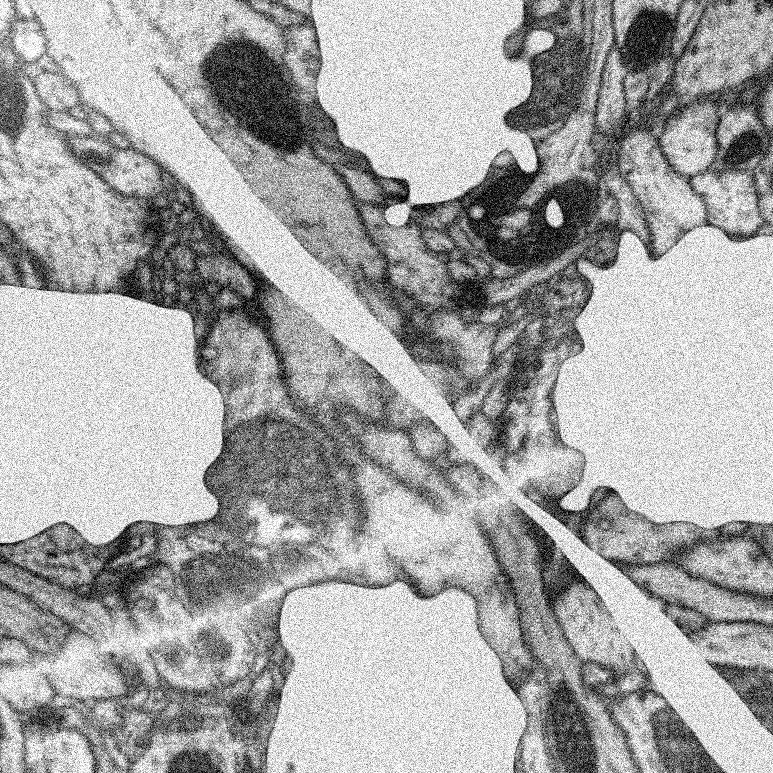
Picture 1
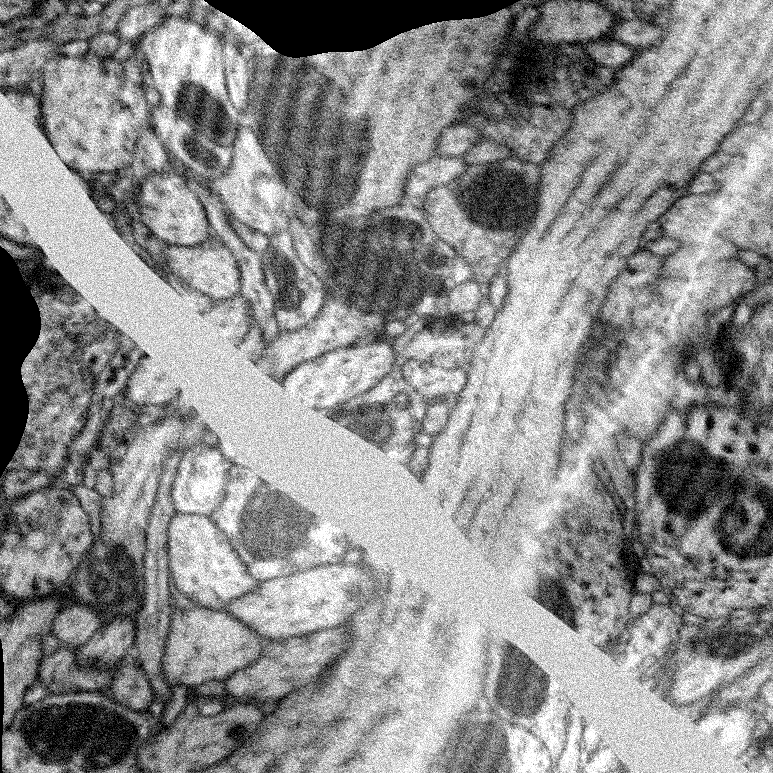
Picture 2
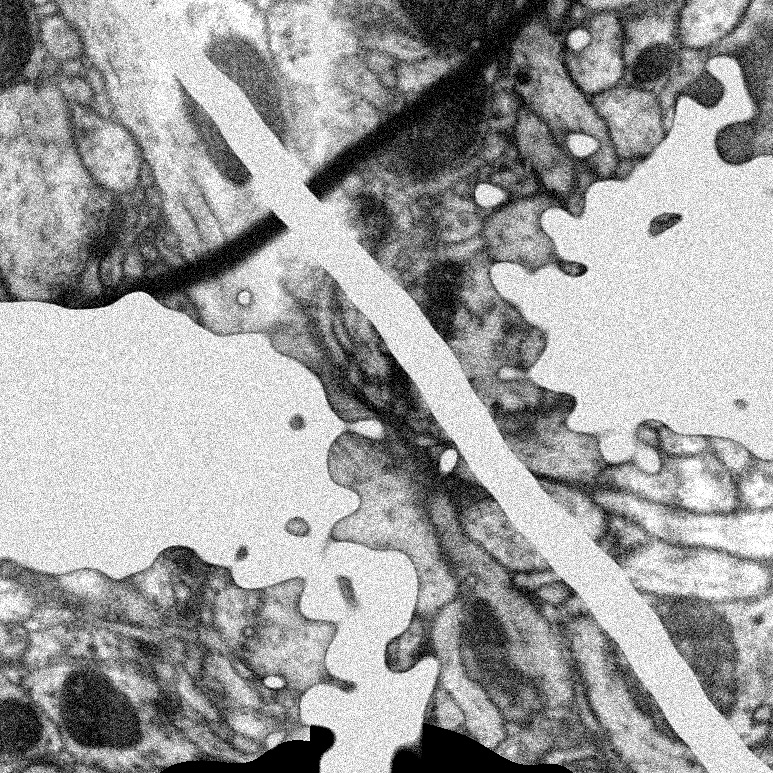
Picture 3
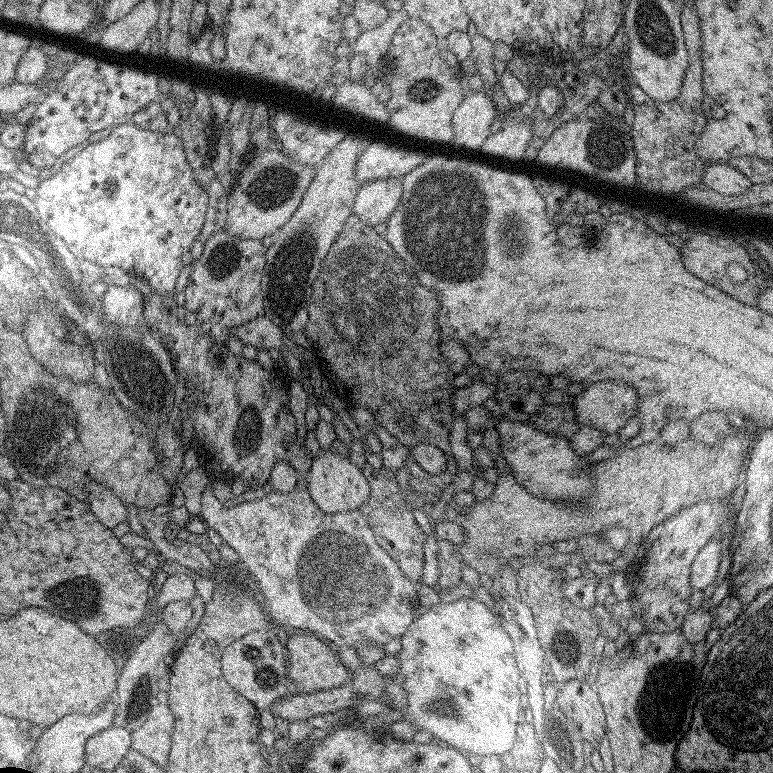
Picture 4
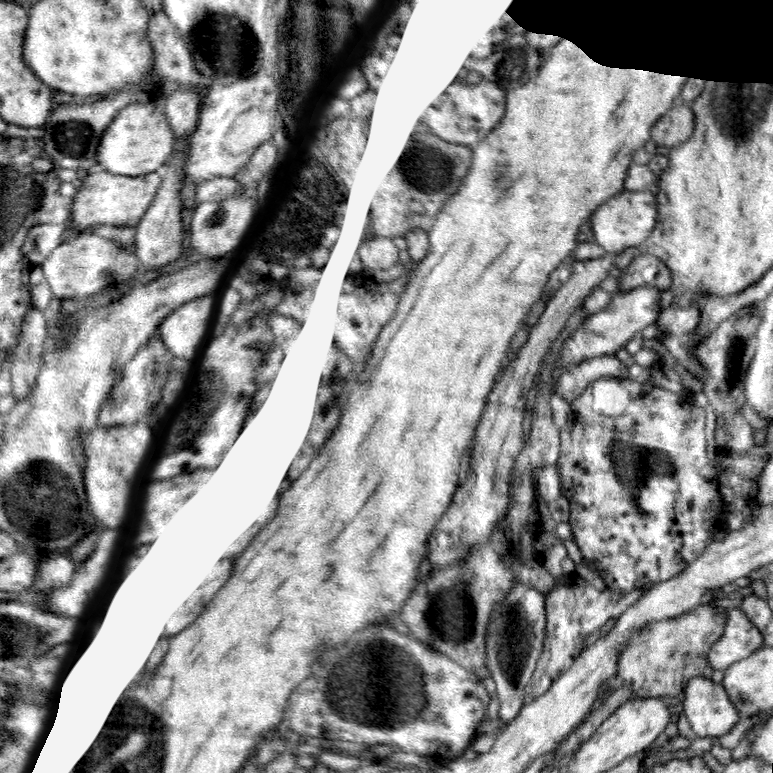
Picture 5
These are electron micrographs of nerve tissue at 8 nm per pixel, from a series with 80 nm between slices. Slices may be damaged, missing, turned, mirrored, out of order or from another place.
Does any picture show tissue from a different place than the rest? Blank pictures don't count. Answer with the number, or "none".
4

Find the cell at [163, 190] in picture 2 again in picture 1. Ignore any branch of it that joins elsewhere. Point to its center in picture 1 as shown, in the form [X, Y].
[688, 139]

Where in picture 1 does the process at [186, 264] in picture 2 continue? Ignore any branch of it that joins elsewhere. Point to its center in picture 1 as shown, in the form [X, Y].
[732, 200]

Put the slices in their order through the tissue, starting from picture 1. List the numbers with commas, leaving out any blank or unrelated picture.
1, 3, 5, 2

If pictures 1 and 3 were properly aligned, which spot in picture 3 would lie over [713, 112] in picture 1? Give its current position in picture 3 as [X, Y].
[616, 34]

